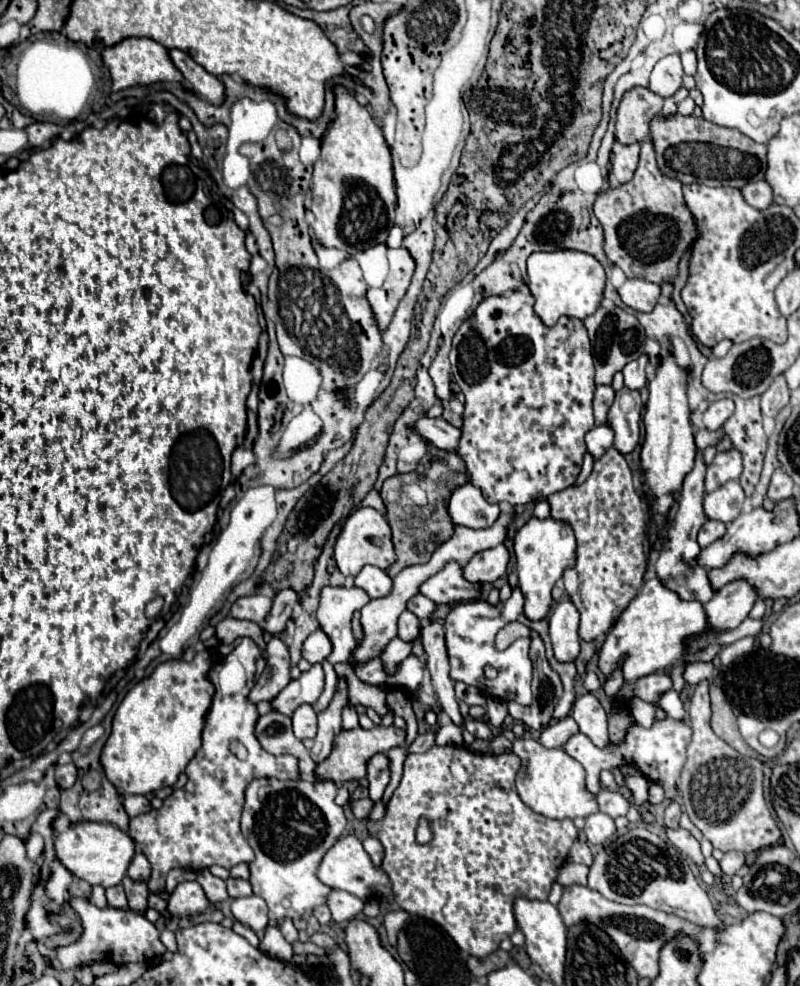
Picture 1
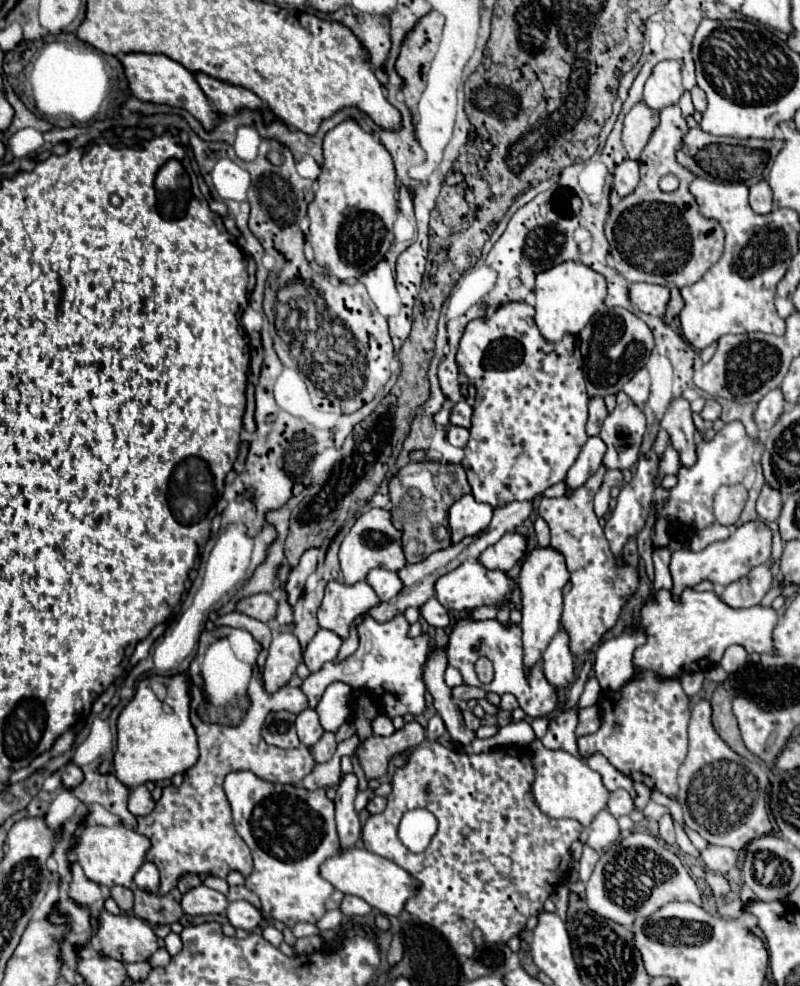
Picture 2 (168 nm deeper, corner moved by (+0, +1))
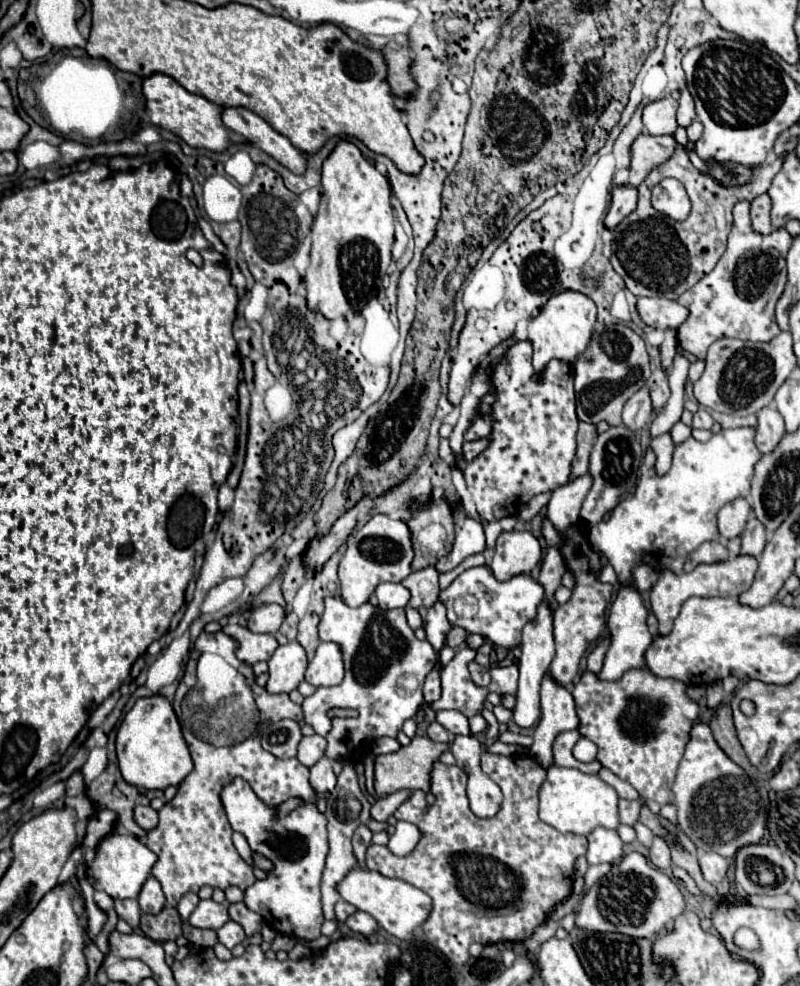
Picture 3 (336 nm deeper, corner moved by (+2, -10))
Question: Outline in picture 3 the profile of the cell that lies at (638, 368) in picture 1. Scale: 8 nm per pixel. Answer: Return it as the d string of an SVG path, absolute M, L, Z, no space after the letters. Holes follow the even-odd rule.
M644 385L626 401L622 409L622 423L634 433L640 433L640 429L650 421L650 417L652 417L652 403L648 387Z

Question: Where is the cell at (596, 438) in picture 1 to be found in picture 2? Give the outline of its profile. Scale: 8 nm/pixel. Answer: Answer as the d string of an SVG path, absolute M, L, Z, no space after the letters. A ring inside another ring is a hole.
M598 436L588 438L578 460L572 464L572 468L568 470L568 476L564 480L566 496L570 496L578 486L582 486L600 468L604 452L606 452L606 444Z

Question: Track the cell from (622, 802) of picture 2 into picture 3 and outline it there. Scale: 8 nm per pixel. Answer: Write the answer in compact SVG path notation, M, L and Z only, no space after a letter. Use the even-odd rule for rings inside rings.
M620 799L618 803L618 815L620 815L620 823L624 825L634 825L638 821L638 815L640 815L640 803L638 801L626 801L626 799Z

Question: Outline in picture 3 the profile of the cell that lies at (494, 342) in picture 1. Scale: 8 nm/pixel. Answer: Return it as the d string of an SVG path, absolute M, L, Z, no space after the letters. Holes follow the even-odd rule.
M516 339L516 341L512 341L508 347L506 347L506 351L504 351L504 355L502 355L502 361L500 363L496 363L494 365L494 369L492 369L492 373L490 373L490 383L492 383L492 387L494 387L494 395L496 395L496 401L494 401L494 405L492 405L492 433L490 433L490 443L488 443L488 447L478 455L478 457L474 457L470 463L466 463L464 465L464 479L466 479L466 485L468 485L468 491L472 493L472 499L474 499L474 505L476 505L476 509L478 509L478 513L480 513L480 519L484 519L484 521L496 521L496 519L502 519L502 517L516 517L518 515L518 511L520 511L520 507L522 505L526 505L532 497L536 497L536 495L540 495L540 493L552 493L556 487L560 487L560 485L566 485L568 483L568 479L570 479L570 471L572 471L572 457L576 455L576 429L578 429L578 417L576 417L576 397L574 397L574 367L570 365L570 363L566 363L566 361L560 361L560 359L552 359L546 367L544 367L544 371L540 373L540 377L538 379L534 379L534 375L536 375L536 371L534 371L534 367L532 367L532 343L530 341L520 341L520 339Z

